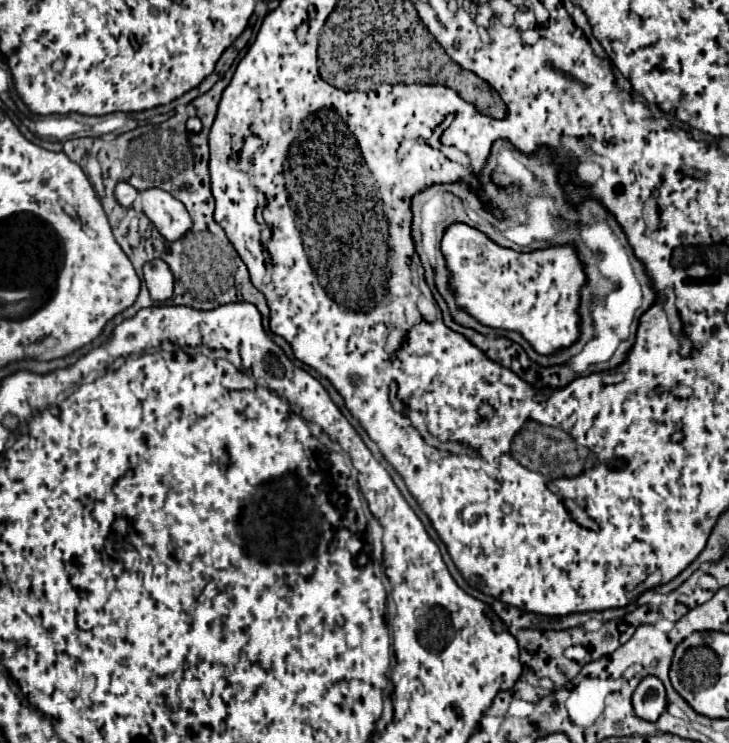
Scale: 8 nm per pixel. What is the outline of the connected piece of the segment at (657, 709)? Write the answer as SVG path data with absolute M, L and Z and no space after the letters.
M646 676L632 694L634 712L638 718L656 722L658 716L666 710L666 690L656 676Z

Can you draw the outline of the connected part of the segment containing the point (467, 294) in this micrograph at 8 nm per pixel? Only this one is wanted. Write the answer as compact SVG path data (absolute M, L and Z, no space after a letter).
M452 222L444 230L440 250L450 272L448 286L456 296L458 308L466 310L480 324L520 332L544 356L570 348L580 338L578 308L586 274L572 244L516 252L498 246L478 228Z

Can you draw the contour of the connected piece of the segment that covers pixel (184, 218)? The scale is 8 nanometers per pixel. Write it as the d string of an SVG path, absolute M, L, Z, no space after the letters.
M160 188L140 192L140 208L156 226L156 230L170 242L178 240L192 226L191 217L185 206L172 194Z

